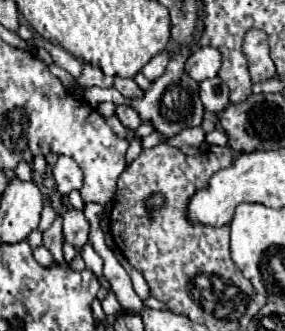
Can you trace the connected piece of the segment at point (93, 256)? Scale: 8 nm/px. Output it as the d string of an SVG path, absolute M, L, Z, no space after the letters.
M86 244L86 246L82 248L82 258L84 258L86 266L96 274L101 286L106 288L107 291L110 290L111 286L103 276L103 260L94 252L94 248L92 248L90 244Z

